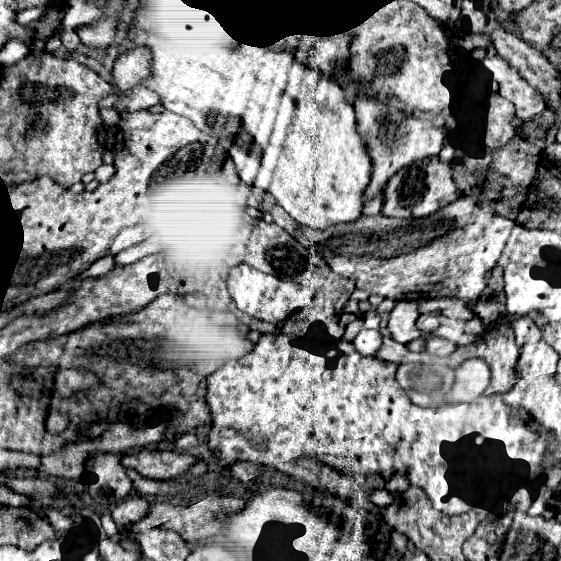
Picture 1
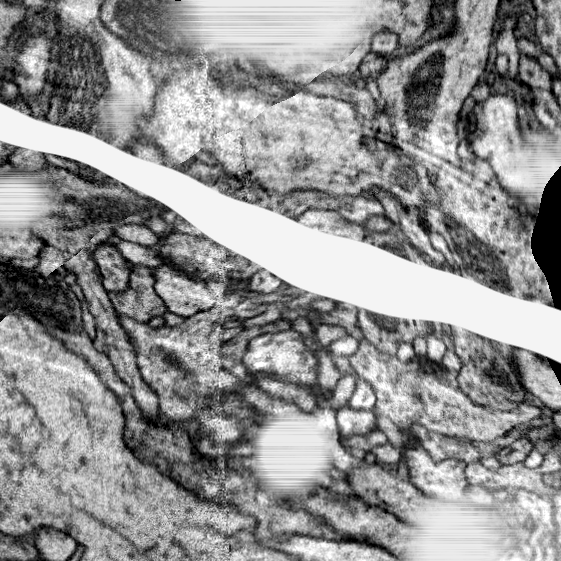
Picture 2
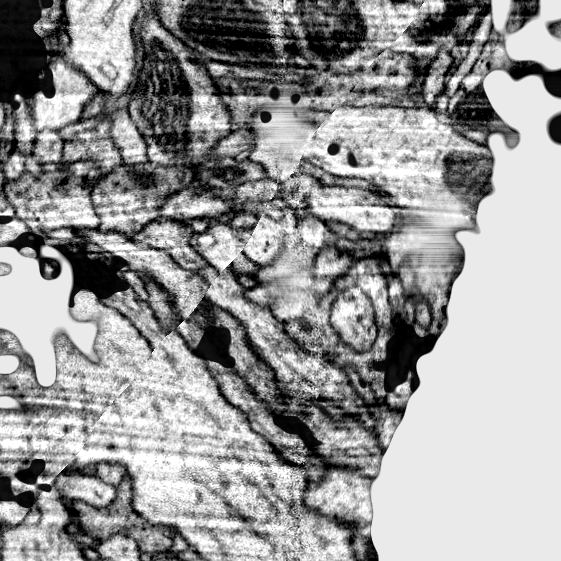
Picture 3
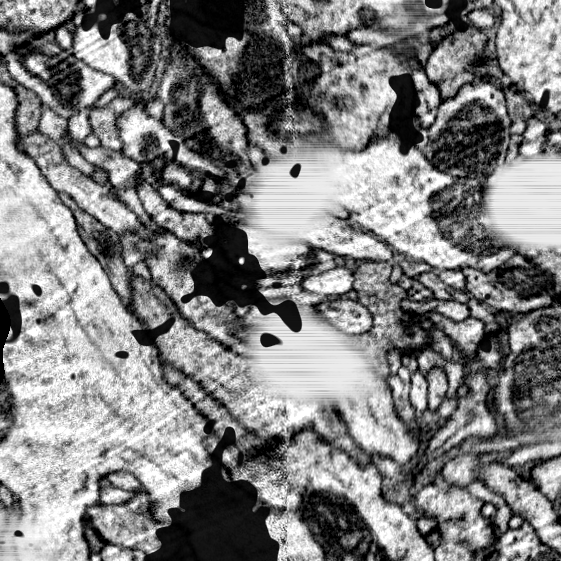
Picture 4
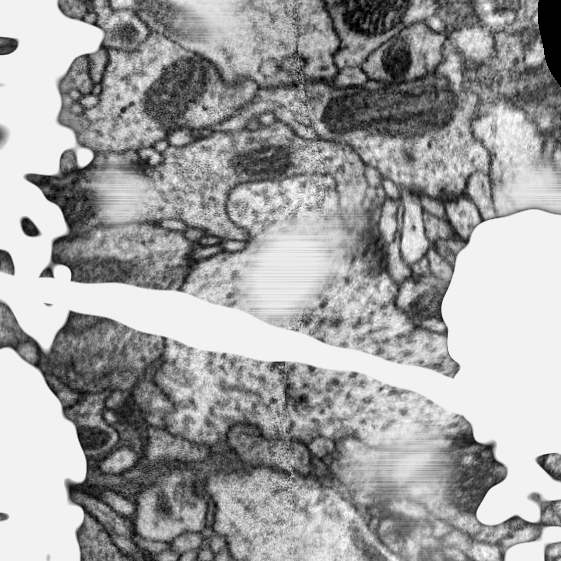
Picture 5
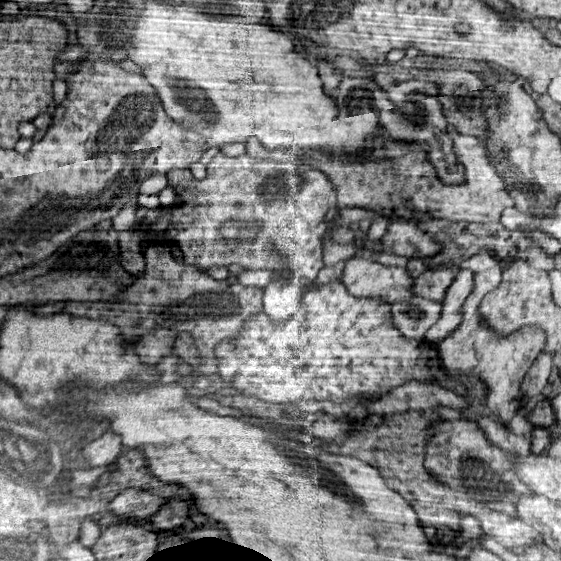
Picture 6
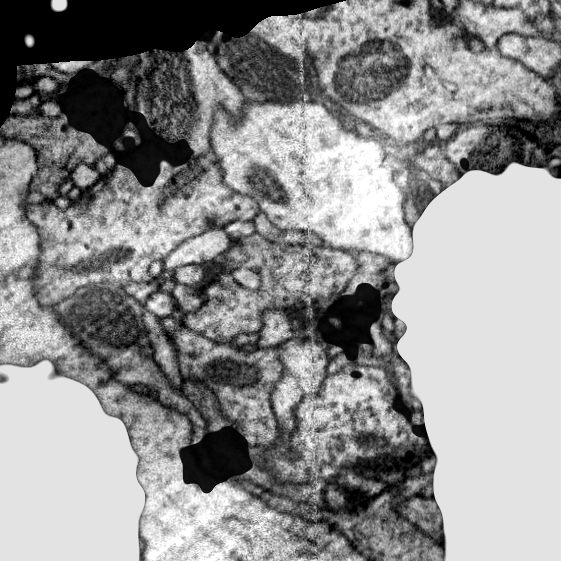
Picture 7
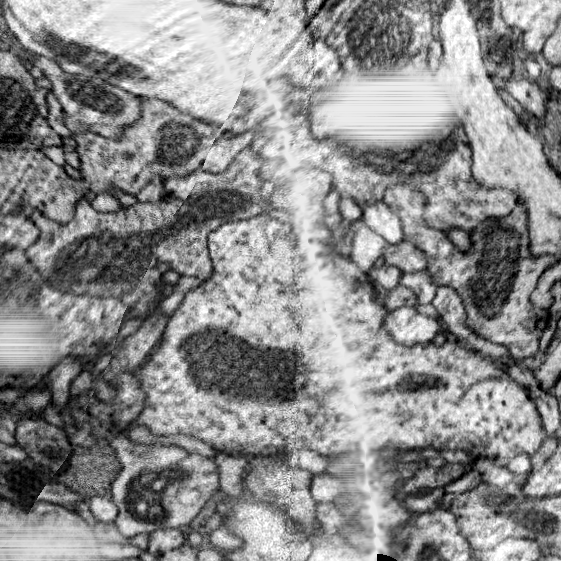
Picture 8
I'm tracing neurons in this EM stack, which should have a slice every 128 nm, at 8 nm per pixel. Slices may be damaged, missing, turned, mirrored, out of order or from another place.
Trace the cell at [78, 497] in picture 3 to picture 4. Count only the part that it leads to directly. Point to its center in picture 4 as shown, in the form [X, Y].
[112, 495]

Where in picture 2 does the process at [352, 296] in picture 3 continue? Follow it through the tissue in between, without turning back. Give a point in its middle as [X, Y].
[279, 352]

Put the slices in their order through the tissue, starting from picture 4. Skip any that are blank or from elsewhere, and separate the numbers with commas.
4, 3, 2, 7, 6, 1, 5, 8

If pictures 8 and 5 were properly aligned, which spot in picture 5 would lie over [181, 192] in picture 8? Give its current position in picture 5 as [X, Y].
[202, 130]

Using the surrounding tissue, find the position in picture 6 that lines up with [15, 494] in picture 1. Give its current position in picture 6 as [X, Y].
[0, 462]

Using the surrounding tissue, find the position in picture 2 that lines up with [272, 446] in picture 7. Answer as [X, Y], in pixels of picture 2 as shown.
[180, 421]

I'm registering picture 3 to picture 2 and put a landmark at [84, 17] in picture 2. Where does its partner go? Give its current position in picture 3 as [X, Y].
[159, 5]

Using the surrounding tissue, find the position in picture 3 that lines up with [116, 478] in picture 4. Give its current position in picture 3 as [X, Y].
[119, 473]

